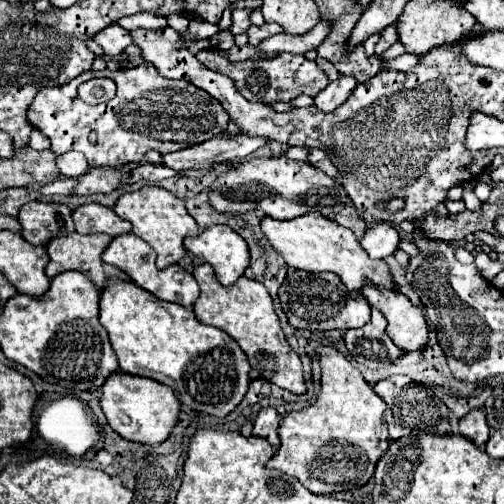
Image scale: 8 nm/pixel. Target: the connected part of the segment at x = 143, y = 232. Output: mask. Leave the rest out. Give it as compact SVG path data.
M143 186L137 192L123 194L117 200L113 210L117 212L119 218L129 220L133 224L135 236L143 238L147 244L153 246L153 250L159 254L157 256L157 268L167 268L167 266L177 264L187 254L183 240L187 236L199 236L199 226L191 218L191 214L187 212L183 200L179 200L171 192L157 188L157 186Z

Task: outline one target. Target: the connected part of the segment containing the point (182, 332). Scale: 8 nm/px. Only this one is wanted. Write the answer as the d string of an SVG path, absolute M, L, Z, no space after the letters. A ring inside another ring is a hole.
M109 280L101 292L99 322L109 332L123 372L171 386L181 404L223 418L235 410L249 388L249 362L239 344L213 326L201 324L193 310L161 302L133 282Z

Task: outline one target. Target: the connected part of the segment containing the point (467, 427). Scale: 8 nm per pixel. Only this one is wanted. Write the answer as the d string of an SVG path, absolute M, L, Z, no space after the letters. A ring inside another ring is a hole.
M483 410L469 412L459 422L459 434L465 436L467 440L473 440L473 444L477 444L477 446L483 446L489 440L489 426L485 422Z

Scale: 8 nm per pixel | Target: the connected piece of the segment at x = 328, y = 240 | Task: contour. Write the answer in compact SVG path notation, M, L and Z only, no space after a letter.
M317 212L283 222L273 218L263 218L261 230L265 232L273 248L283 254L285 262L291 268L309 270L309 272L335 272L351 292L357 292L367 284L375 284L391 290L397 288L385 260L371 260L349 228L343 228L333 220L327 220Z

